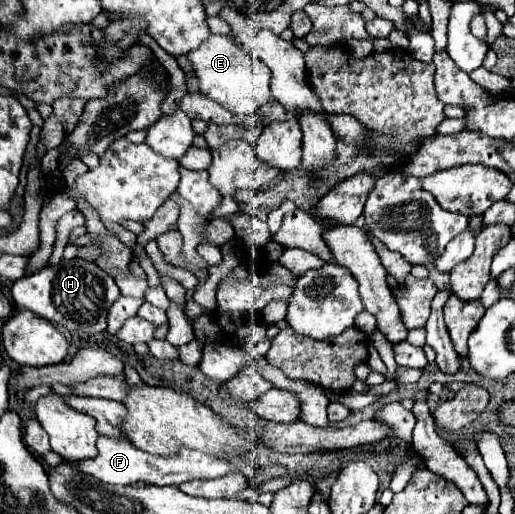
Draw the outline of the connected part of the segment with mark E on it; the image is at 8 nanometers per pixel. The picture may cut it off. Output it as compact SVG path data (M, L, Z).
M210 35L198 49L188 53L188 59L198 77L198 91L236 115L254 115L272 97L268 87L270 69L260 59L254 59L250 51L238 47L232 35Z

